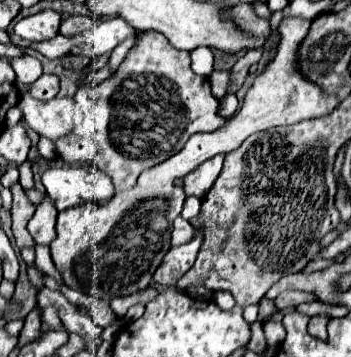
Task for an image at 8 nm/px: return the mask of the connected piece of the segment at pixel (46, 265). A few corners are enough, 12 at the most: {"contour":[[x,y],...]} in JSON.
{"contour":[[36,245],[36,267],[56,281],[62,281],[54,269],[48,245]]}

